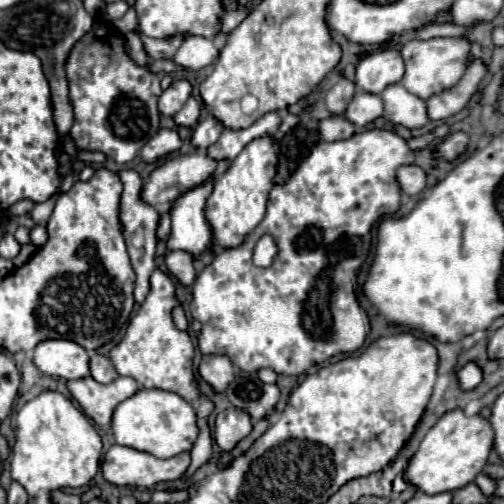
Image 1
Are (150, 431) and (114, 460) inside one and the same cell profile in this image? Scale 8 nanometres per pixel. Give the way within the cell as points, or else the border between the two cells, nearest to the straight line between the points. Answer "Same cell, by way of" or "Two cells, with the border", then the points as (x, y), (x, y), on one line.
Two cells, with the border (116, 443), (141, 450), (142, 452), (148, 452), (148, 454), (161, 459), (173, 458), (178, 456), (178, 454), (186, 452), (190, 453)

